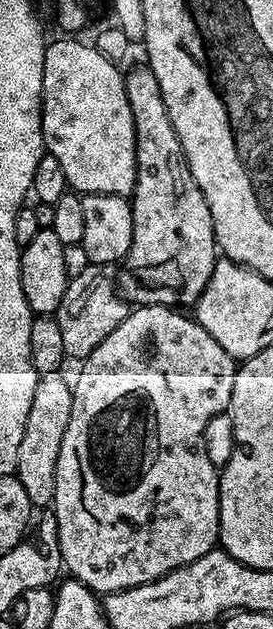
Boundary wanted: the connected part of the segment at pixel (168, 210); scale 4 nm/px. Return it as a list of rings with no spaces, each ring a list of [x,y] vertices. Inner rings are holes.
[[[141,64],[135,69],[127,68],[124,73],[124,91],[128,95],[128,107],[132,107],[132,123],[136,131],[136,183],[132,194],[132,247],[117,270],[117,292],[135,306],[193,307],[212,275],[216,260],[212,211],[208,211],[208,203],[196,179],[192,179],[176,127],[172,127],[168,107],[164,107],[164,95],[160,95],[160,82],[156,75],[152,75],[149,64]]]

